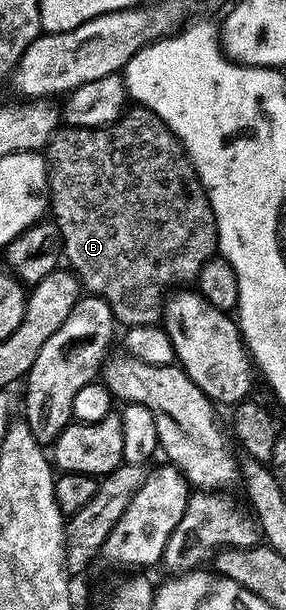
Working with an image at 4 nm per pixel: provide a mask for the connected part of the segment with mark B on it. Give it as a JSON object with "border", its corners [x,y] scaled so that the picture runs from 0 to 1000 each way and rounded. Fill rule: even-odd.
{"border":[[[469,172],[402,202],[360,208],[220,207],[161,236],[154,259],[182,364],[217,384],[217,415],[227,430],[245,430],[241,443],[311,482],[350,485],[385,502],[416,531],[542,534],[566,520],[580,470],[675,466],[706,436],[762,411],[748,344],[664,252],[542,182]]]}

